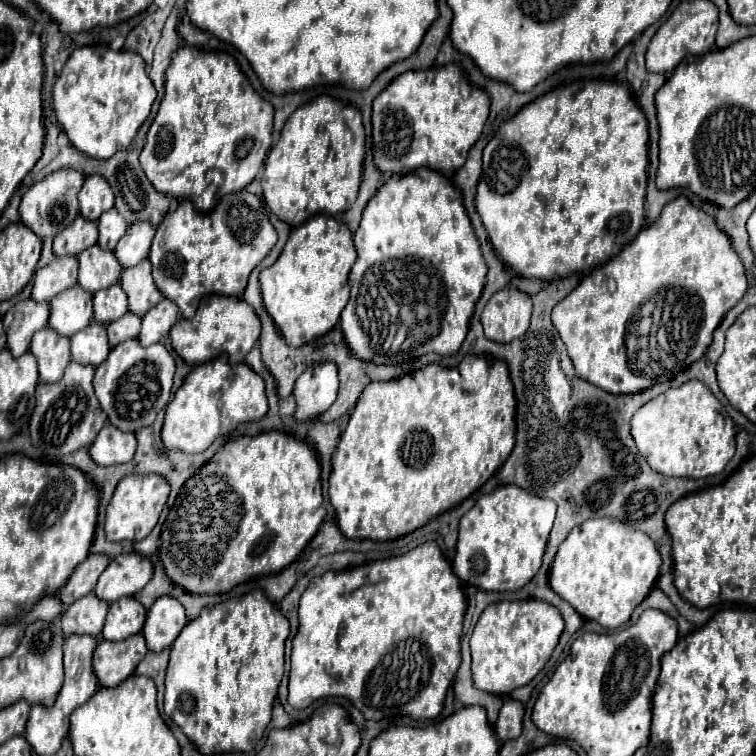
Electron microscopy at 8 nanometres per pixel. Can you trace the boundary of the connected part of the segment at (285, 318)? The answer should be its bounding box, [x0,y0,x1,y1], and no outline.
[260,214,356,348]

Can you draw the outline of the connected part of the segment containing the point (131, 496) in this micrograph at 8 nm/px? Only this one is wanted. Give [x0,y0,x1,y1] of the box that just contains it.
[104,474,168,542]

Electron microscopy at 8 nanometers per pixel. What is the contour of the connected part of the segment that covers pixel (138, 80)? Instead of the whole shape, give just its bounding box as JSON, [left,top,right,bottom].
[52,46,156,160]

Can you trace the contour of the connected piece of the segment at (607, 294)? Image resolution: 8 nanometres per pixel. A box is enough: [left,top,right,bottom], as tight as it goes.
[552,196,746,394]

